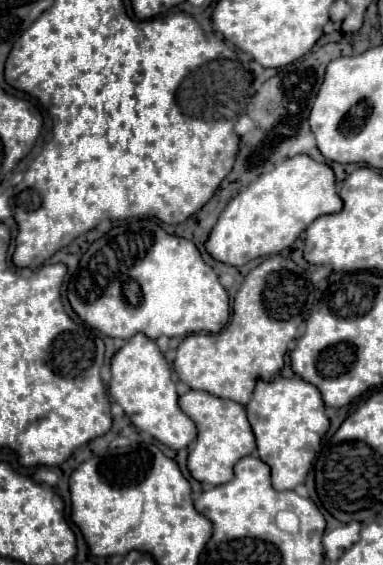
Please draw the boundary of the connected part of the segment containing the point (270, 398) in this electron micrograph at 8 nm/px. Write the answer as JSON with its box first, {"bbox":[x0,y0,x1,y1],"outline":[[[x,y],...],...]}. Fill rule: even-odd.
{"bbox":[247,376,329,490],"outline":[[[299,376],[277,378],[271,382],[259,380],[253,400],[247,404],[247,416],[257,438],[259,458],[271,466],[273,488],[293,490],[303,484],[313,458],[321,448],[321,438],[329,430],[321,392]]]}

